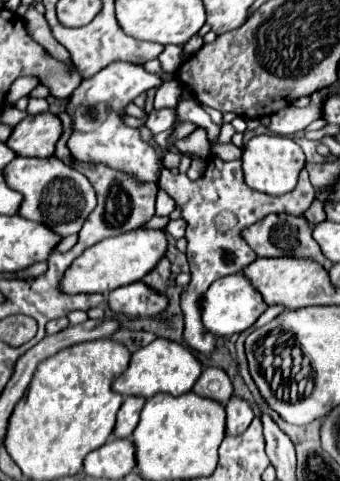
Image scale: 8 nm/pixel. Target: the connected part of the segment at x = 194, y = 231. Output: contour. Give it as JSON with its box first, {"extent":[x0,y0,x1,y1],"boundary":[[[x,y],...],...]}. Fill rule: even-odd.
{"extent":[157,156,315,354],"boundary":[[[211,156],[207,160],[205,172],[197,180],[189,180],[185,174],[173,174],[171,170],[163,170],[157,184],[161,190],[165,190],[175,200],[175,208],[181,210],[181,218],[187,222],[185,240],[187,240],[187,260],[191,266],[191,282],[181,292],[181,310],[185,314],[185,342],[193,350],[211,354],[215,348],[215,336],[201,322],[201,298],[215,280],[229,276],[229,274],[243,272],[243,268],[249,266],[257,258],[255,252],[249,248],[249,244],[245,244],[241,230],[259,222],[271,212],[287,212],[293,216],[301,216],[305,208],[309,208],[309,204],[313,202],[315,190],[309,182],[307,170],[301,170],[299,184],[295,186],[295,190],[287,194],[265,196],[263,192],[253,192],[243,182],[241,160],[225,162],[217,156]],[[221,212],[233,212],[237,218],[237,224],[227,232],[221,232],[215,224],[215,218]]]}

